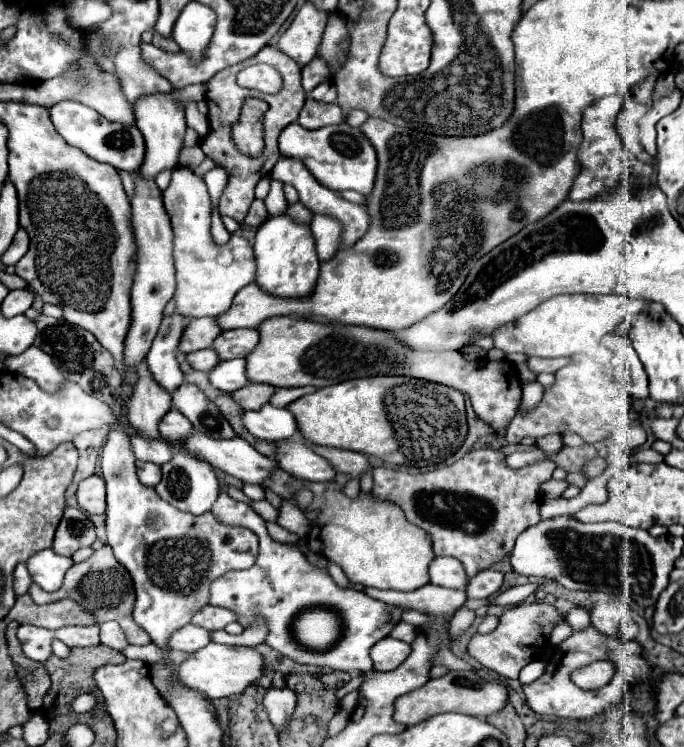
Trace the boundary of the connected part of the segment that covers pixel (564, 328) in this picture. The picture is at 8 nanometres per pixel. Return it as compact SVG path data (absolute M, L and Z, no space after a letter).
M560 294L550 300L544 300L528 314L516 318L512 324L502 324L492 332L494 348L502 350L506 356L520 352L526 356L572 356L580 350L598 346L604 334L616 330L616 326L628 316L644 308L642 300L632 300L618 294Z

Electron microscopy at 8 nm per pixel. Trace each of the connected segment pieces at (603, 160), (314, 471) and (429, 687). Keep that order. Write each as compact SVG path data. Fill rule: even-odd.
M606 96L592 106L584 110L582 118L582 144L578 150L578 162L580 162L580 172L574 178L574 186L570 190L572 200L588 200L598 194L602 194L608 188L614 188L622 182L622 170L630 166L630 150L624 146L624 142L618 136L616 130L616 118L624 106L624 96Z
M298 440L278 442L278 466L310 482L328 482L336 476L336 470L328 460L314 454L306 444Z
M474 670L448 672L446 676L428 680L422 688L400 696L396 700L394 720L400 724L406 724L406 726L414 726L414 724L420 724L442 712L458 712L458 714L468 714L468 716L476 716L476 718L488 718L492 714L498 714L506 706L506 702L508 702L508 690L504 684L486 682Z

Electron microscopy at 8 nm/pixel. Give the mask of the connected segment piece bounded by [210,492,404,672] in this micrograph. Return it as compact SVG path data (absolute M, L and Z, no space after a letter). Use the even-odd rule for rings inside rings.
M222 492L212 506L212 512L224 520L224 524L240 524L250 528L254 534L258 534L260 540L260 554L256 564L250 570L240 572L228 572L222 578L212 582L210 588L210 604L224 606L238 614L238 622L246 628L250 626L258 614L262 614L268 620L270 634L266 638L266 644L278 650L280 654L300 662L300 664L314 664L314 666L328 666L332 670L360 670L368 672L372 670L372 660L368 660L370 648L386 638L392 632L392 626L400 622L404 608L394 608L390 604L384 604L369 597L363 591L352 588L340 588L330 578L326 570L318 570L312 564L306 562L304 554L290 546L274 542L266 530L266 522L262 516L258 516L248 504L232 500L226 492ZM306 608L328 608L336 614L340 614L342 620L342 634L334 646L330 646L326 652L316 652L300 646L292 636L292 622L294 618L306 610Z

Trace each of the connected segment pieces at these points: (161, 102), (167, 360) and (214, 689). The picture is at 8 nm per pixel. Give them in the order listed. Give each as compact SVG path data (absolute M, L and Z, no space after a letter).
M192 84L190 88L174 90L172 94L156 94L156 96L144 96L134 106L136 112L136 126L140 128L146 144L146 154L142 166L136 170L136 174L142 180L154 180L162 170L176 168L178 156L184 144L184 132L186 132L186 120L184 120L184 106L188 100L204 100L206 84Z
M180 314L164 316L162 326L152 342L152 348L146 354L152 376L168 392L174 392L184 382L180 364L176 360L176 350L186 326L188 326L188 320Z
M212 642L200 652L190 654L190 658L178 666L178 676L186 686L200 690L210 700L230 698L242 694L250 684L256 684L264 676L264 658L256 648Z

